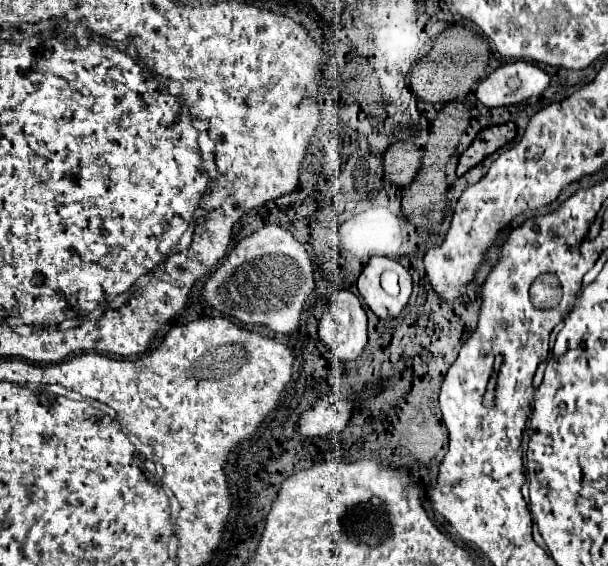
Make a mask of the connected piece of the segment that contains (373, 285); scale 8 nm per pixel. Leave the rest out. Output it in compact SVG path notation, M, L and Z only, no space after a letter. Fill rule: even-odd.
M374 256L364 266L364 270L362 270L356 286L358 286L358 292L360 292L362 300L376 314L376 318L386 320L386 322L392 322L392 320L396 320L400 316L400 312L408 304L408 298L412 294L412 276L396 260ZM388 270L392 270L392 272L398 274L400 292L396 296L388 294L382 288L382 274L388 272Z

